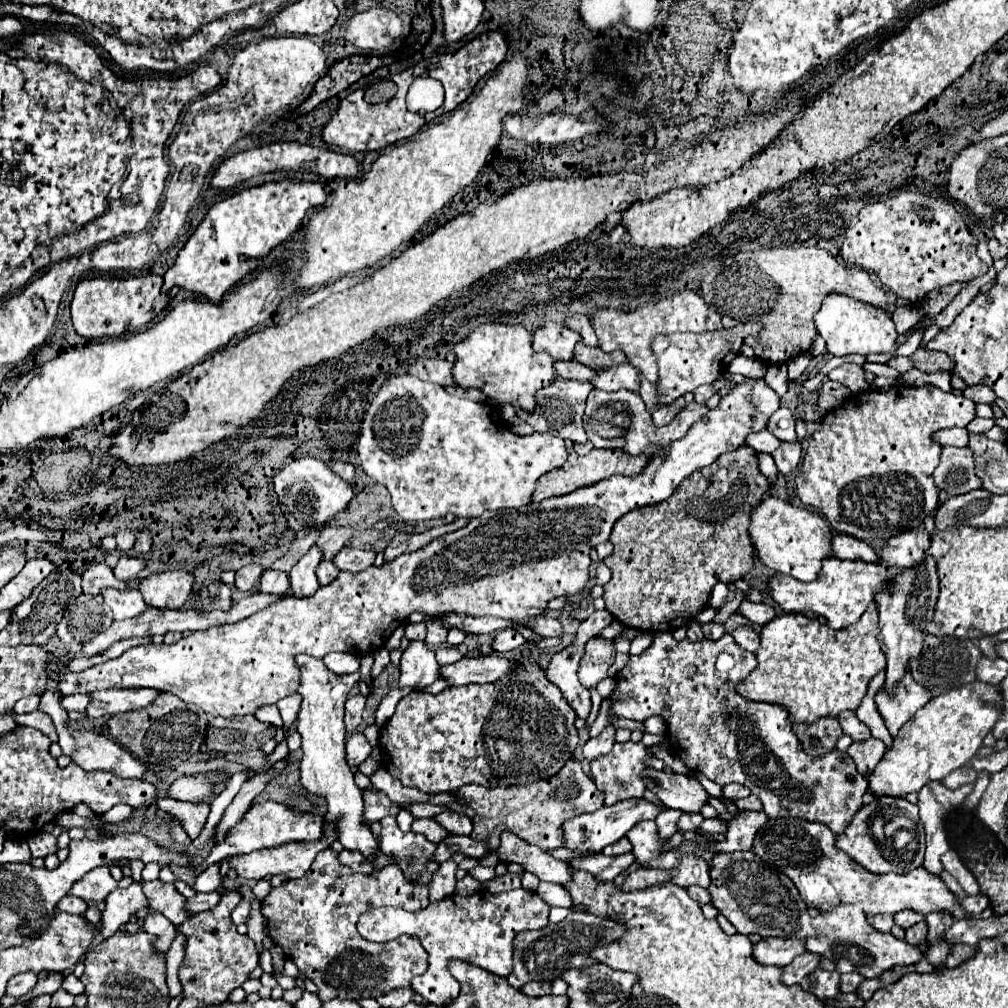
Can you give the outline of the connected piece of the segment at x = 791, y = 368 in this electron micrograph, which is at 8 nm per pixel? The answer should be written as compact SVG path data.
M802 353L802 355L794 357L794 359L790 359L788 361L788 375L790 375L790 379L800 379L806 373L806 367L810 365L810 359L812 359L810 353Z

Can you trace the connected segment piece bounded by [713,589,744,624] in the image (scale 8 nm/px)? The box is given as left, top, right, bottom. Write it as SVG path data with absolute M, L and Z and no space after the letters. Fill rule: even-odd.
M737 589L736 597L732 601L728 602L726 605L717 610L717 614L713 623L724 624L726 620L728 620L730 616L737 611L743 600L743 593L741 592L741 590Z

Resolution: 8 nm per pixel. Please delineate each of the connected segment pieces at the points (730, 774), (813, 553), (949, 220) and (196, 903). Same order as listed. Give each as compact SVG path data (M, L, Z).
M656 633L652 645L642 655L632 655L626 667L616 675L616 689L610 697L602 699L600 713L590 727L590 737L598 737L610 723L612 717L646 721L648 717L660 715L668 723L670 751L676 753L692 771L704 773L718 785L742 783L764 805L764 813L770 819L778 817L802 817L806 821L818 821L828 825L836 835L840 835L854 813L862 807L862 797L868 789L868 779L858 773L854 759L848 753L834 749L822 759L808 757L796 735L792 733L792 723L788 711L772 703L754 703L736 693L738 681L758 665L756 655L736 647L732 635L724 635L718 641L702 639L692 643L690 639L676 641L670 633Z
M764 497L764 501L752 511L750 535L756 555L764 565L804 583L816 581L820 563L832 557L832 531L828 523L816 511L794 507L778 497Z
M900 189L852 217L844 233L842 255L846 263L876 273L898 297L920 303L932 289L982 275L982 259L976 255L976 245L978 241L970 235L952 203Z
M212 891L212 893L196 893L194 897L188 899L188 909L190 909L192 913L208 911L208 909L212 909L212 907L218 905L218 901L220 901L222 895L224 895L224 893L220 893L220 891Z

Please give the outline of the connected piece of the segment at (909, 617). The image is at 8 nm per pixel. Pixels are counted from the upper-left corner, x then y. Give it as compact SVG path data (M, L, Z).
M924 525L900 533L886 541L882 549L882 561L888 565L896 565L904 569L888 591L880 591L876 597L878 613L880 613L880 645L888 659L886 667L886 681L882 691L892 695L906 673L906 667L912 657L922 653L924 645L924 625L934 617L936 601L938 601L938 575L936 575L936 561L926 553L930 545L930 535Z

